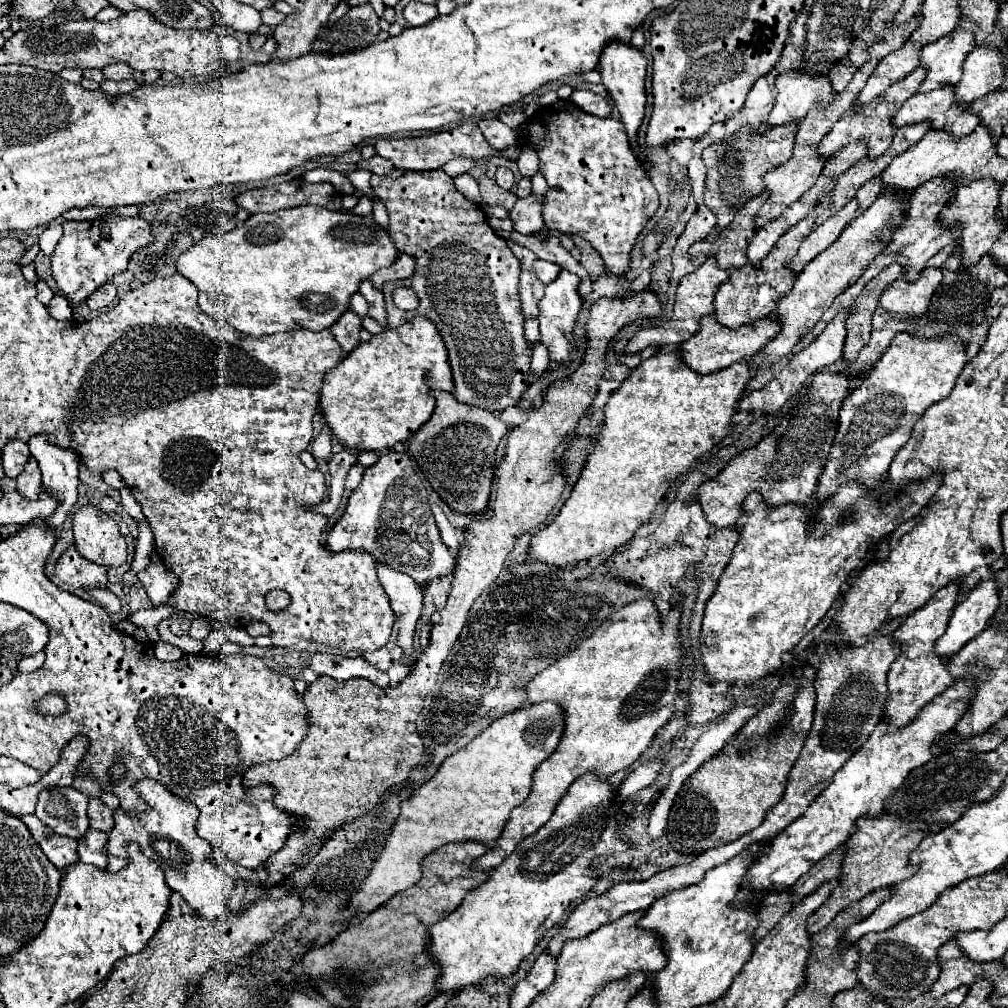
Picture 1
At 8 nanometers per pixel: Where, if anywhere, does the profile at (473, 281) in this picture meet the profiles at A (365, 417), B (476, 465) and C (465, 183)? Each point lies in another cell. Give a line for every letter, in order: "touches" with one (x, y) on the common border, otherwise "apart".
A: touches (442, 339)
B: touches (473, 405)
C: touches (463, 194)

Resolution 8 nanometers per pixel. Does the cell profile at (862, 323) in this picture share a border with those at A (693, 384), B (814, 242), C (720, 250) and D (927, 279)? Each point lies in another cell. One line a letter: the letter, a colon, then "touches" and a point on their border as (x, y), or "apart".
A: apart
B: apart
C: apart
D: touches (885, 289)

